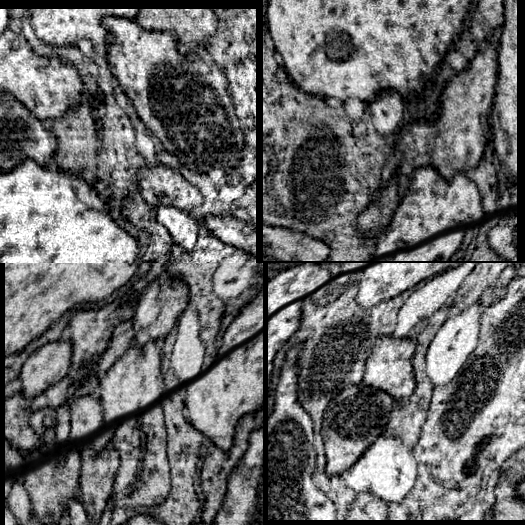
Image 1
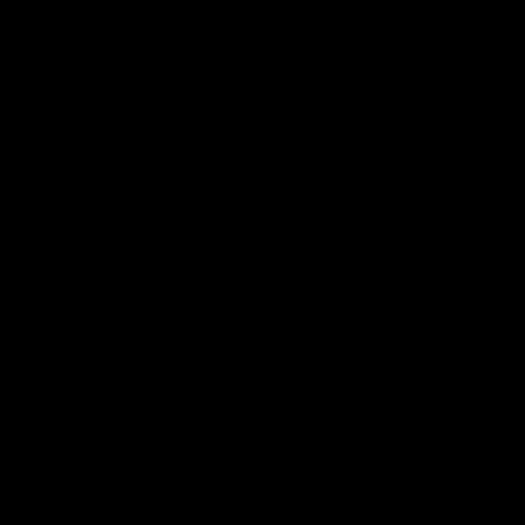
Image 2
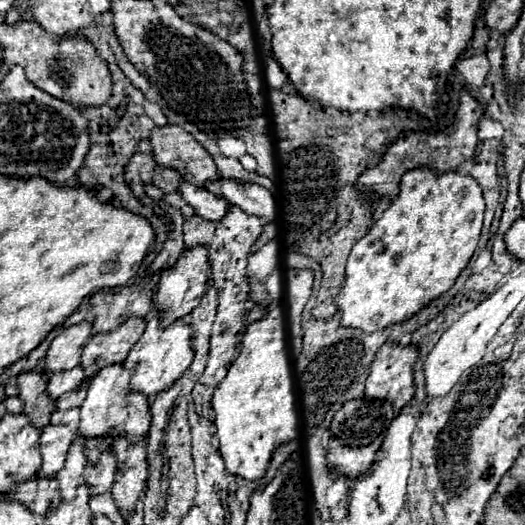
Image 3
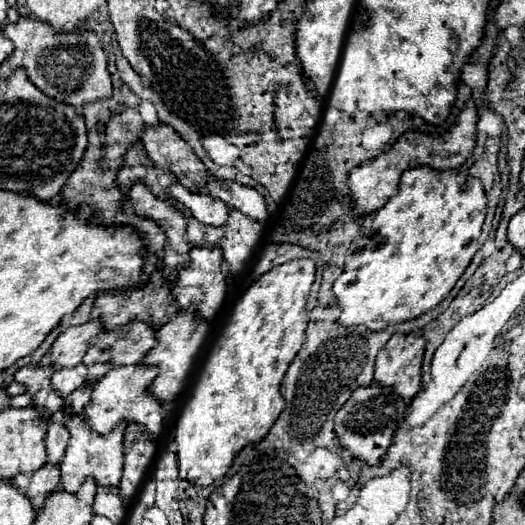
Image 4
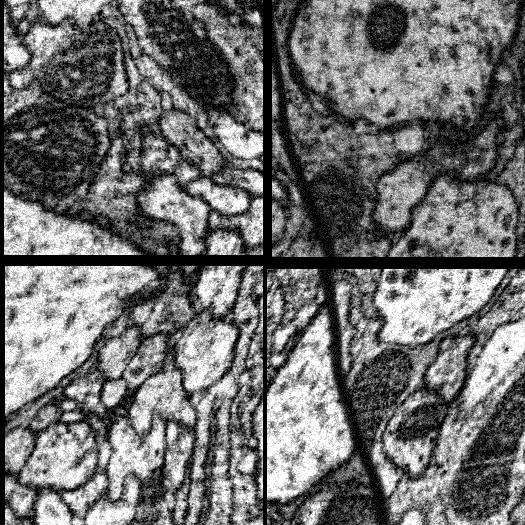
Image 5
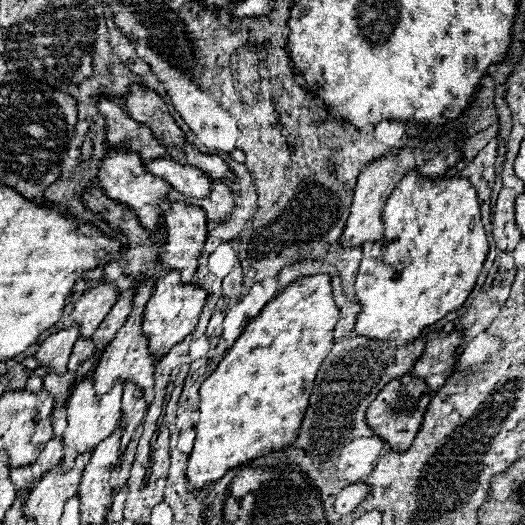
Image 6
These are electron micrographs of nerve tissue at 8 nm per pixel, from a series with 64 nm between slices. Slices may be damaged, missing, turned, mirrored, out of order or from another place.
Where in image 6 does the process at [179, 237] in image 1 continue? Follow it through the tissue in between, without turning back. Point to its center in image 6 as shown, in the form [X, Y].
[190, 181]

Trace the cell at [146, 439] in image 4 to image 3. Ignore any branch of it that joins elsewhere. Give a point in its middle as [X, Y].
[131, 455]

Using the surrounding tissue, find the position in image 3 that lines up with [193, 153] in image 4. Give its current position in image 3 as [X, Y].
[194, 146]

